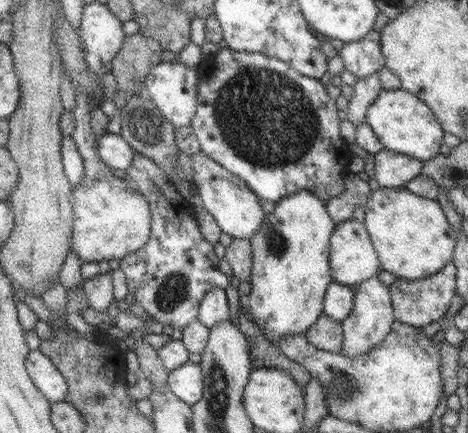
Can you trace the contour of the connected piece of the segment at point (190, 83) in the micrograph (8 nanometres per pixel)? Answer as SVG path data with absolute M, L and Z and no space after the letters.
M179 61L161 62L156 65L146 81L146 95L151 97L161 113L169 119L176 129L191 126L199 105L199 73L197 67L189 67Z

